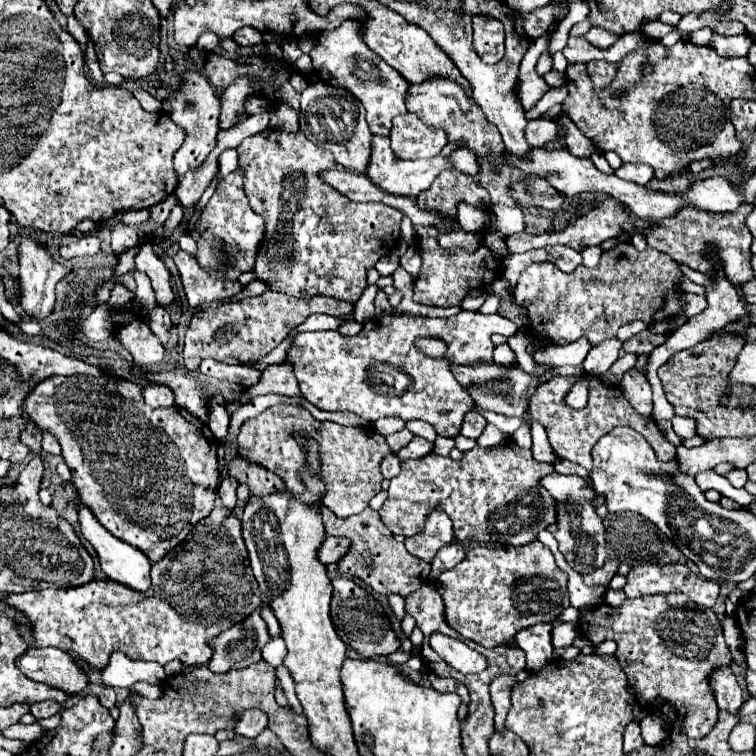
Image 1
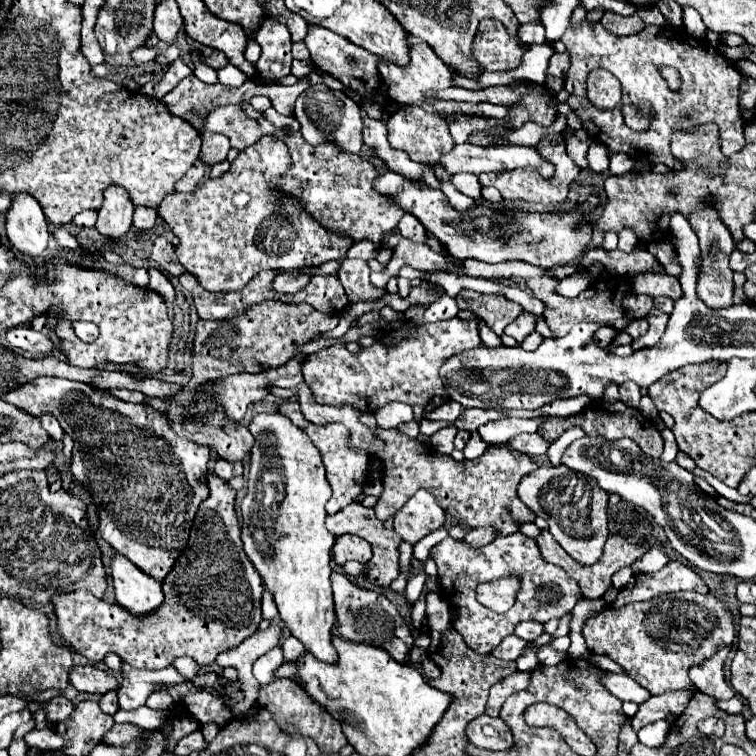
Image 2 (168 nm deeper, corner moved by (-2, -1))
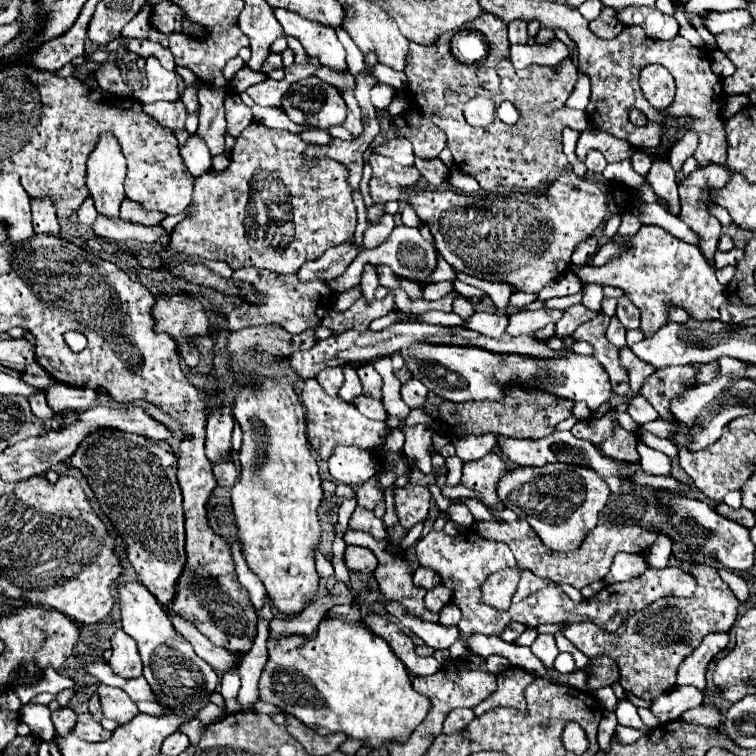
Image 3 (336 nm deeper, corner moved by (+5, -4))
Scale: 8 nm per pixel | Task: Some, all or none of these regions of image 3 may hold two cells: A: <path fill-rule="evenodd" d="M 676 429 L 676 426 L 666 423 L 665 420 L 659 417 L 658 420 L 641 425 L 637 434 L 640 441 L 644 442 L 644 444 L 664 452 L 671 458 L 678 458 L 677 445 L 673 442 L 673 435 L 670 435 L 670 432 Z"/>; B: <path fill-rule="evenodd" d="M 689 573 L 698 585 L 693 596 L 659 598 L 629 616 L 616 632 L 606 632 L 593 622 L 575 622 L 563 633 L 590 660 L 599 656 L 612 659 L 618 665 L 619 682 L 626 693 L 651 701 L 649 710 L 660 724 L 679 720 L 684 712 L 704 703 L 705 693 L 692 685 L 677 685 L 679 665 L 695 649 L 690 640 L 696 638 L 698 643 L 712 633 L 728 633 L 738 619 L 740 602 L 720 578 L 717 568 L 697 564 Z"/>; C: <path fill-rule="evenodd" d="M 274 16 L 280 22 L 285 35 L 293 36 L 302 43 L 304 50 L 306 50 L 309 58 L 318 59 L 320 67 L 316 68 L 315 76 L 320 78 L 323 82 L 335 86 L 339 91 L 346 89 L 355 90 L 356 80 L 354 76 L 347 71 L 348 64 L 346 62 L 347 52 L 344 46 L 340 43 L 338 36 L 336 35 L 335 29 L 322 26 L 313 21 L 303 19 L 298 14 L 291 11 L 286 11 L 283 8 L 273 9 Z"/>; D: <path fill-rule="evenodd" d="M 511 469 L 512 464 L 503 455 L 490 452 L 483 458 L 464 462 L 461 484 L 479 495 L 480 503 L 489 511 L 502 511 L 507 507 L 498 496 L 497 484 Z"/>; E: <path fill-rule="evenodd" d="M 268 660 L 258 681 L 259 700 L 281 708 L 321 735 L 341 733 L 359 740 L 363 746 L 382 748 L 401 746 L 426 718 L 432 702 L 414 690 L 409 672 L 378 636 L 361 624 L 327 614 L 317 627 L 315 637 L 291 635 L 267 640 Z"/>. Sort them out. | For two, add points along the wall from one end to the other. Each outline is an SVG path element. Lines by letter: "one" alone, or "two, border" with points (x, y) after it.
A: two, border (640, 428), (659, 438), (672, 440)
B: two, border (676, 685), (663, 691), (650, 700)
C: two, border (321, 65), (326, 65), (338, 72), (346, 71)
D: one
E: one

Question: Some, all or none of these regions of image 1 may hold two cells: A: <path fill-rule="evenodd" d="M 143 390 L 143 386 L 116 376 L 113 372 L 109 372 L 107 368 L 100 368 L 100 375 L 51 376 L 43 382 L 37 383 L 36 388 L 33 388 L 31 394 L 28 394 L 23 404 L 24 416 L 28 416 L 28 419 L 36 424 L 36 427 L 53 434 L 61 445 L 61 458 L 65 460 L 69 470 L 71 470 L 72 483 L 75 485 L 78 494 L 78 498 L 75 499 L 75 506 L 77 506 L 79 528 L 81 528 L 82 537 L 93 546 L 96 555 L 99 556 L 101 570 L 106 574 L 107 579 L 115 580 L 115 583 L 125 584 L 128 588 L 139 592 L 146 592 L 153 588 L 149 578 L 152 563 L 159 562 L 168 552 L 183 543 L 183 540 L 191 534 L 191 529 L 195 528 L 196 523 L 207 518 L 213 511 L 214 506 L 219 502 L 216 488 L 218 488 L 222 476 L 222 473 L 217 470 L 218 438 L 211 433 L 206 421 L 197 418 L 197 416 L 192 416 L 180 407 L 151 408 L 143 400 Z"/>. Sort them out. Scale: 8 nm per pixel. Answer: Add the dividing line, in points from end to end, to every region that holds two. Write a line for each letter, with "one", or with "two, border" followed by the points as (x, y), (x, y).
A: two, border (78, 496), (104, 527), (116, 537), (135, 545), (152, 562)

